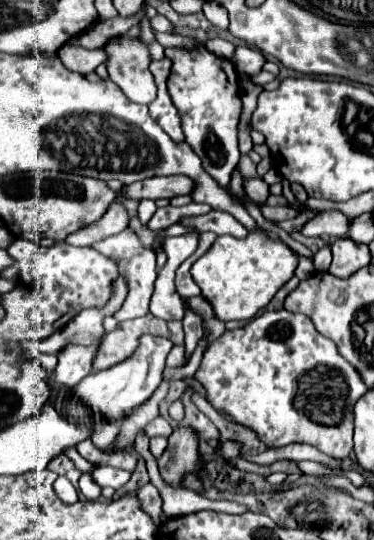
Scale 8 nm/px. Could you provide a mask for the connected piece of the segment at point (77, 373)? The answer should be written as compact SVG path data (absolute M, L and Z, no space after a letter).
M75 343L65 345L57 353L59 363L57 369L53 371L53 381L57 381L67 389L75 387L75 383L79 383L83 377L87 377L93 371L91 359L95 359L97 349L99 345L75 345Z

